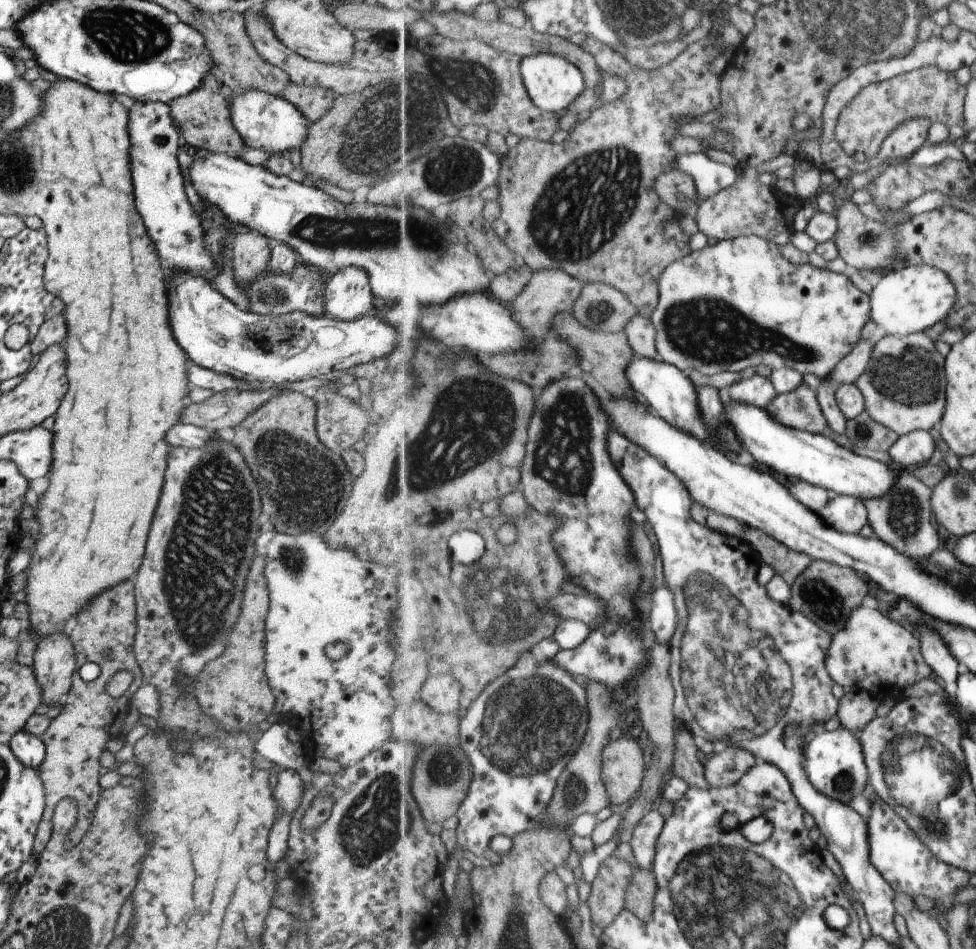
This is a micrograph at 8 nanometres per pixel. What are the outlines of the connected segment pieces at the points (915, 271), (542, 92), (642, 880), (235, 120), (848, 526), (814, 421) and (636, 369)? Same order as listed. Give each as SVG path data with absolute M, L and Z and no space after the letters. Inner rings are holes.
M912 265L892 271L874 287L873 319L888 335L921 333L947 320L959 302L959 288L940 267Z
M545 52L526 57L523 62L523 77L534 102L545 111L555 113L569 110L570 104L580 94L584 94L588 87L583 70L569 57L556 53Z
M639 866L632 888L628 890L628 908L641 919L649 921L655 916L655 898L659 889L657 874L653 868Z
M248 91L243 95L233 95L229 111L232 124L236 127L246 147L266 150L271 155L287 155L289 150L302 148L307 140L309 120L282 97L270 96L262 91Z
M835 495L820 516L836 530L860 534L870 522L867 503L852 495Z
M808 384L794 392L779 394L768 411L778 422L801 431L825 434L829 428L819 394Z
M637 356L637 358L633 359L631 368L628 369L628 374L635 390L657 416L666 418L668 422L687 431L688 434L696 435L708 445L717 445L724 449L734 450L734 452L744 450L744 446L742 446L742 442L738 438L737 430L732 425L728 425L728 422L726 422L726 425L722 425L719 431L713 431L713 428L705 419L700 390L688 377L688 373L680 367L664 360Z

